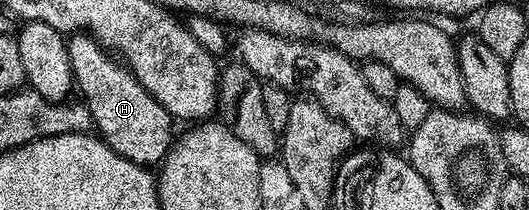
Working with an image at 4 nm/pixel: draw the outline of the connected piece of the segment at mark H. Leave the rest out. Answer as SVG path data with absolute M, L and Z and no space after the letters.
M84 32L74 33L68 39L67 45L73 81L79 94L81 90L80 97L91 112L93 126L101 141L106 142L119 156L143 167L153 168L164 162L170 146L175 141L175 133L173 134L175 119L169 115L167 108L163 108L163 104L159 104L159 100L155 100L151 96L151 92L147 92L147 88L143 88L143 84L139 84L139 80L130 72L128 66L118 61L93 35Z

